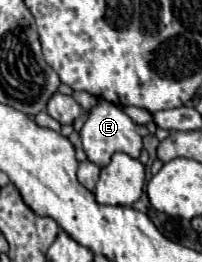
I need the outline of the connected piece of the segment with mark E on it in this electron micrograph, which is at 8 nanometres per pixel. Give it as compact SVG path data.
M100 99L94 109L90 109L90 115L80 129L80 139L82 139L82 147L84 147L86 157L92 163L96 163L98 167L108 165L110 157L116 151L122 151L122 153L126 153L134 159L138 159L140 153L142 153L142 137L136 131L136 123L120 107L116 107L114 103L104 101L104 99Z

